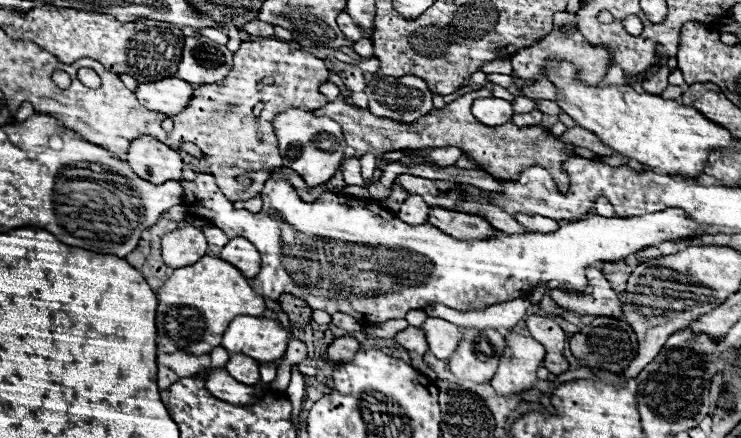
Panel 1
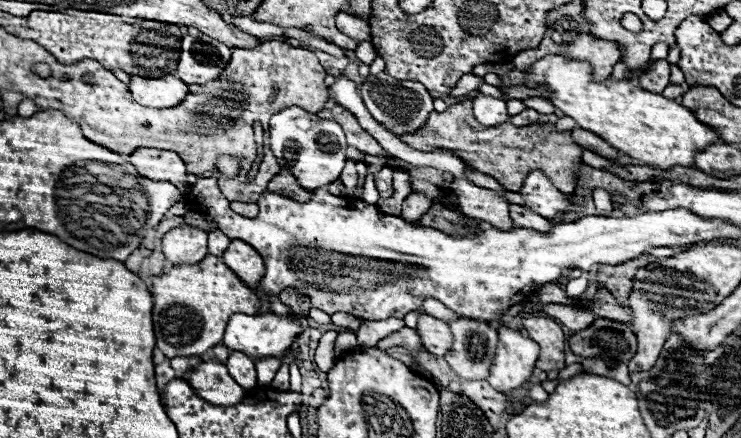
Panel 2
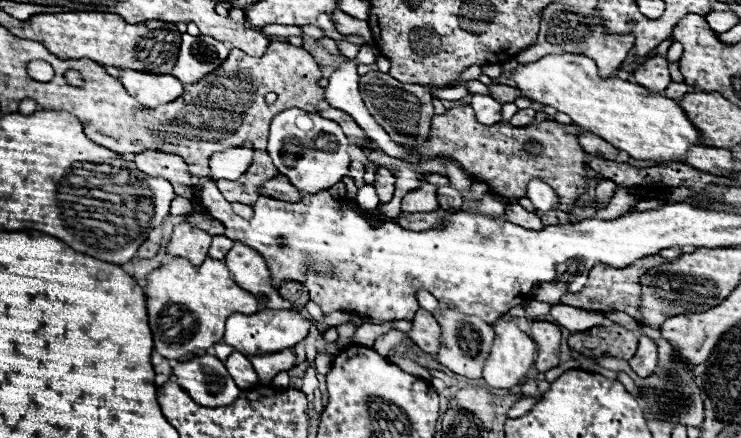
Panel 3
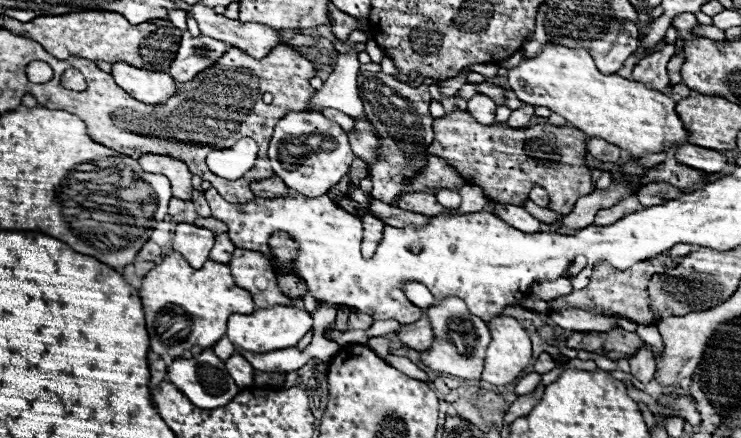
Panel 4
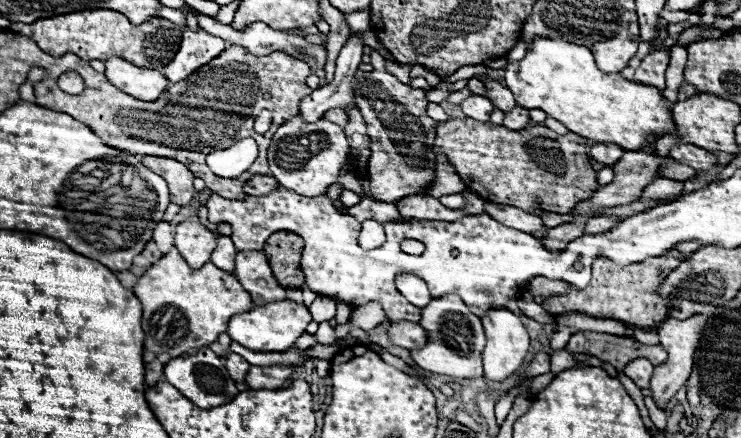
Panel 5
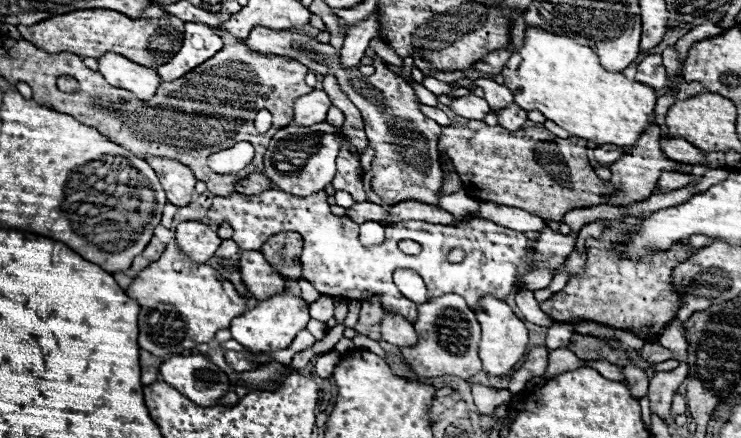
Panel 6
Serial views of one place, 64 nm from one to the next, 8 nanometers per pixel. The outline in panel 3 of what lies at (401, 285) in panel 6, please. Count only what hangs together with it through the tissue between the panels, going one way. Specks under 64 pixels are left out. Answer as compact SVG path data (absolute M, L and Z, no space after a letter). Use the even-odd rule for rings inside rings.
M424 290L416 292L416 300L418 300L420 308L424 308L424 310L428 310L428 312L434 312L436 308L440 308L440 302L438 302L430 292L424 292Z

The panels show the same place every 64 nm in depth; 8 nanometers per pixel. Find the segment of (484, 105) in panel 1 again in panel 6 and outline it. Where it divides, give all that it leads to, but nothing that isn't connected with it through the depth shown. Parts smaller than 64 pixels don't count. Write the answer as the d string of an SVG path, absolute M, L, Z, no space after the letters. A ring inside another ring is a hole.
M474 94L458 96L448 106L452 108L454 114L458 114L458 116L462 116L466 120L484 120L484 116L490 112L488 102L484 98L480 98L480 96L474 96Z

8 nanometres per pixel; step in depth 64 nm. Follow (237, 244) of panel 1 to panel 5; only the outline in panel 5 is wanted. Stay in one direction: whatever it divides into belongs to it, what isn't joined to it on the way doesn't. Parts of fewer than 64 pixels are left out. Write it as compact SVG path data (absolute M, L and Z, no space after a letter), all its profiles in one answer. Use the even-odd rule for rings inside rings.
M242 250L236 254L236 278L250 292L254 304L262 306L270 300L284 300L286 290L274 278L264 252Z

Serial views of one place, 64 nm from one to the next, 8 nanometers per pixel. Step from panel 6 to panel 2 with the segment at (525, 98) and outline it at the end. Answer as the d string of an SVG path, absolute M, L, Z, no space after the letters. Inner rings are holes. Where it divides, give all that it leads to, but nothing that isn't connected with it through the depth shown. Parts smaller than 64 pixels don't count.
M544 56L524 74L524 86L540 88L542 84L550 90L542 98L550 100L566 116L574 118L580 128L594 132L616 150L642 160L648 166L692 168L694 154L718 142L718 134L714 130L698 122L688 108L674 100L652 94L626 80L608 78L604 82L594 82L592 66L588 62L564 56Z

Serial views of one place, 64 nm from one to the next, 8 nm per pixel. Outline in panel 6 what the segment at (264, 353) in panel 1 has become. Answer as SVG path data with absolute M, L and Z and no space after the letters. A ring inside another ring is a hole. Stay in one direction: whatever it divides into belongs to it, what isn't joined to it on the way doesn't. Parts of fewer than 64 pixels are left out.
M282 292L268 300L258 302L252 310L246 310L242 316L234 318L230 324L230 332L232 332L232 338L248 350L264 350L264 352L284 350L292 344L294 336L306 328L308 320L310 320L310 314L308 314L308 304L304 302L304 298L290 292Z

